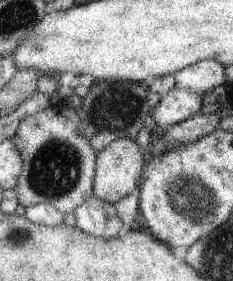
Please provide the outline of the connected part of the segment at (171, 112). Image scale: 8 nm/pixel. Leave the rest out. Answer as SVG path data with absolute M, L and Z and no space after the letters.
M177 87L171 88L150 110L156 131L164 125L175 125L195 115L199 112L202 101L202 93L193 93Z

